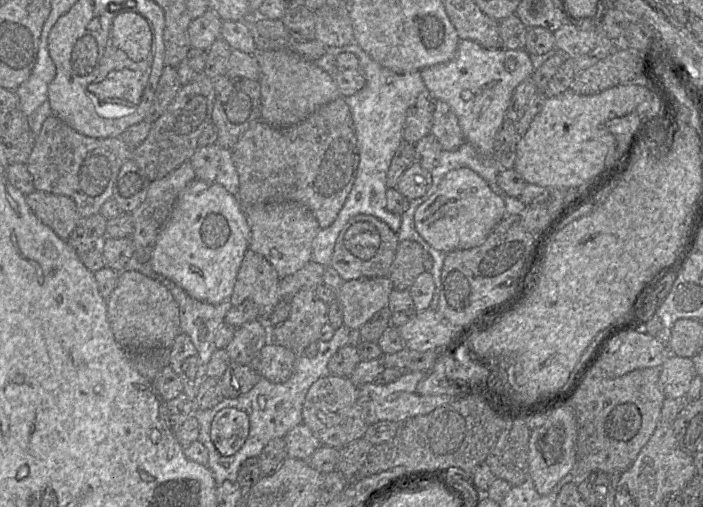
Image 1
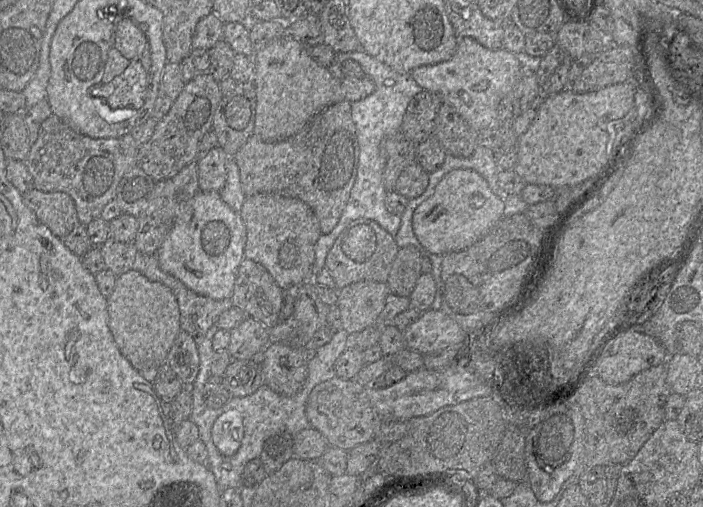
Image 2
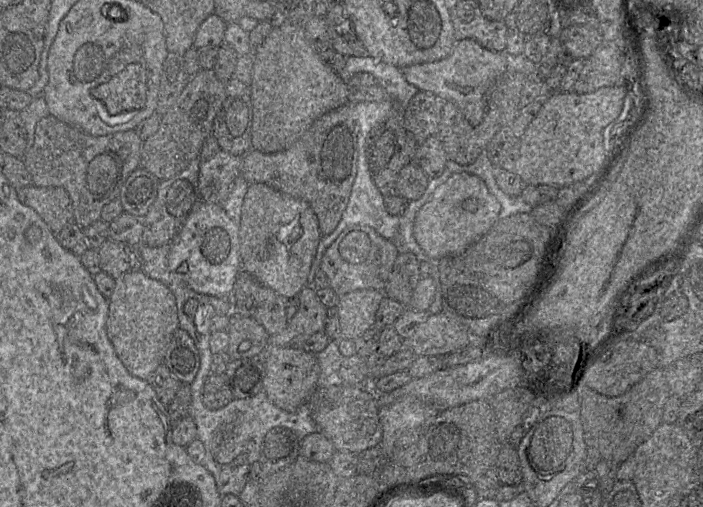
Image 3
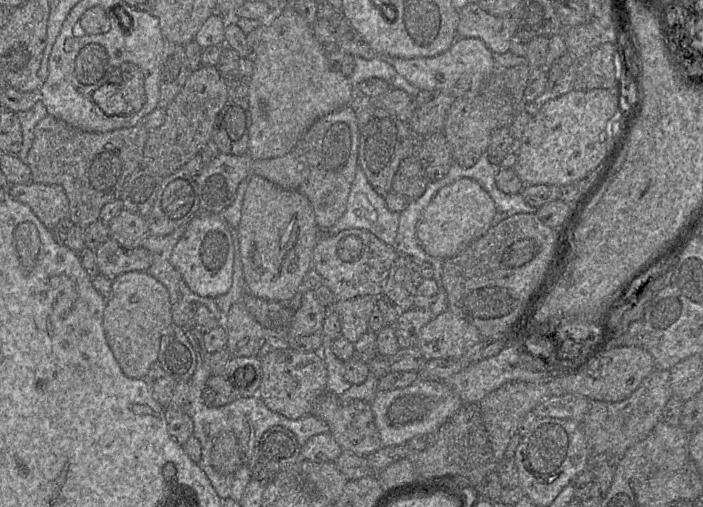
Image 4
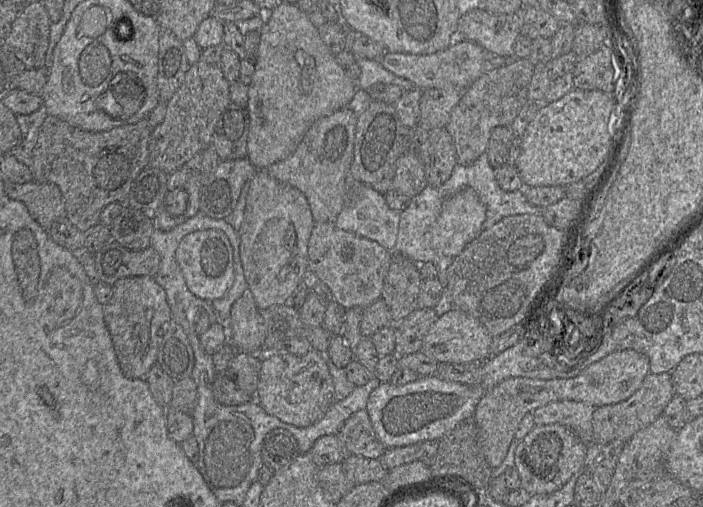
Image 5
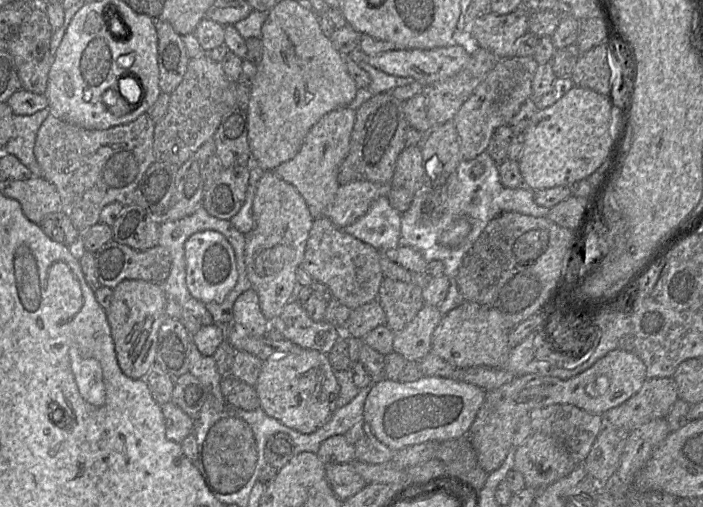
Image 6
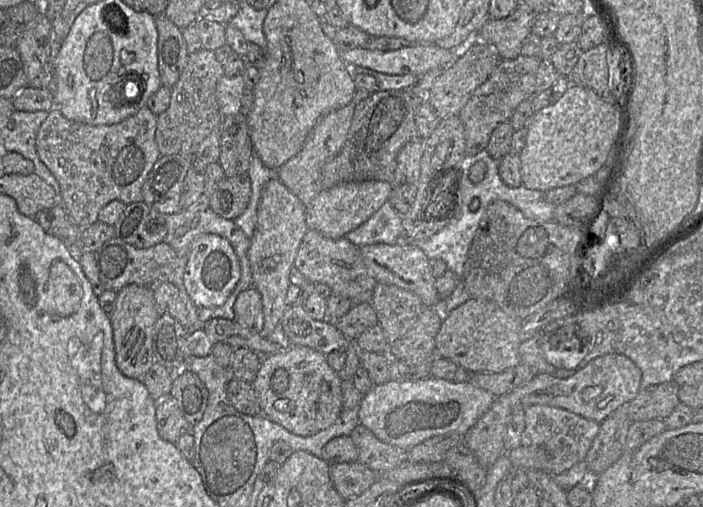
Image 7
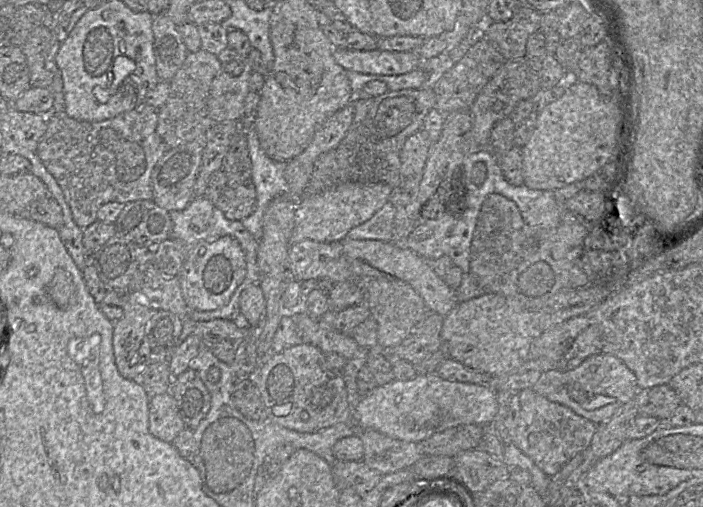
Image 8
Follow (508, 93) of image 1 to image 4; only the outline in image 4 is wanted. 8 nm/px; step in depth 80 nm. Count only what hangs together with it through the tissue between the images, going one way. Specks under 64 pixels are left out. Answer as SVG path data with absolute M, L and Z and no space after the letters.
M457 37L448 50L432 57L395 58L389 60L395 70L419 90L440 91L455 98L475 97L484 80L496 69L494 53L478 38Z

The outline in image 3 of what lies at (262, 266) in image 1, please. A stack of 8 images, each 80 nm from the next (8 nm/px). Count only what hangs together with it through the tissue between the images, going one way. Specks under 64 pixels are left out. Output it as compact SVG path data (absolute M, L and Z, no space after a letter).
M244 269L239 271L233 288L233 312L254 319L270 337L288 324L285 301Z

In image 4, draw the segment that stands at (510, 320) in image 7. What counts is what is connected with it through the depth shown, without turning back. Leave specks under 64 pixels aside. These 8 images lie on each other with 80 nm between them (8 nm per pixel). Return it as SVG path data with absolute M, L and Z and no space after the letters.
M446 310L422 328L416 349L427 361L460 360L481 340L481 334L473 325Z

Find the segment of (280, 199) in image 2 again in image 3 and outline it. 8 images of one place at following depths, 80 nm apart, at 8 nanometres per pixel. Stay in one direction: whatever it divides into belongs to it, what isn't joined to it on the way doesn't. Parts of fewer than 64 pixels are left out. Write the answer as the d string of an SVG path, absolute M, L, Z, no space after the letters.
M263 183L248 185L239 224L241 269L284 299L299 295L307 284L321 239L317 216L306 201Z

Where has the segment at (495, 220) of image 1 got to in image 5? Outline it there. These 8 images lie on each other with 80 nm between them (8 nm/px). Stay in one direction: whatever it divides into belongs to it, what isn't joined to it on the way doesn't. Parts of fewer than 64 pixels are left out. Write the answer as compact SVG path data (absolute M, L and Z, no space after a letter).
M463 188L443 202L441 212L430 228L430 247L449 257L458 256L482 232L485 218L486 206L475 190Z

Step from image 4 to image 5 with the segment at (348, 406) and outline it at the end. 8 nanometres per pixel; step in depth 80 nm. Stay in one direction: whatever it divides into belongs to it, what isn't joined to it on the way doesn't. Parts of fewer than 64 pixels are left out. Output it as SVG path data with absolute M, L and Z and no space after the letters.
M366 410L350 416L337 436L350 455L379 460L387 450L378 439Z

